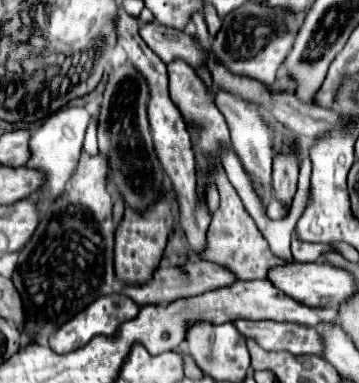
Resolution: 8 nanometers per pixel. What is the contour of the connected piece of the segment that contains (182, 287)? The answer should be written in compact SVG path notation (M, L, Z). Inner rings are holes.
M194 260L194 262L186 262L180 266L160 266L154 272L154 278L148 284L142 286L124 286L122 292L128 294L134 302L138 302L140 306L144 304L164 304L164 302L172 302L176 298L184 298L184 296L196 296L196 294L204 294L208 290L216 290L220 286L228 286L232 284L236 278L230 270L216 266L212 262L204 262L204 260Z

